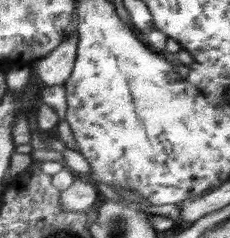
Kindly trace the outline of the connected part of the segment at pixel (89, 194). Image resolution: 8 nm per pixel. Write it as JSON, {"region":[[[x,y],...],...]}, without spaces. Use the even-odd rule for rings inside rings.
{"region":[[[75,177],[74,183],[61,191],[60,207],[70,211],[89,211],[101,189],[93,180]]]}

